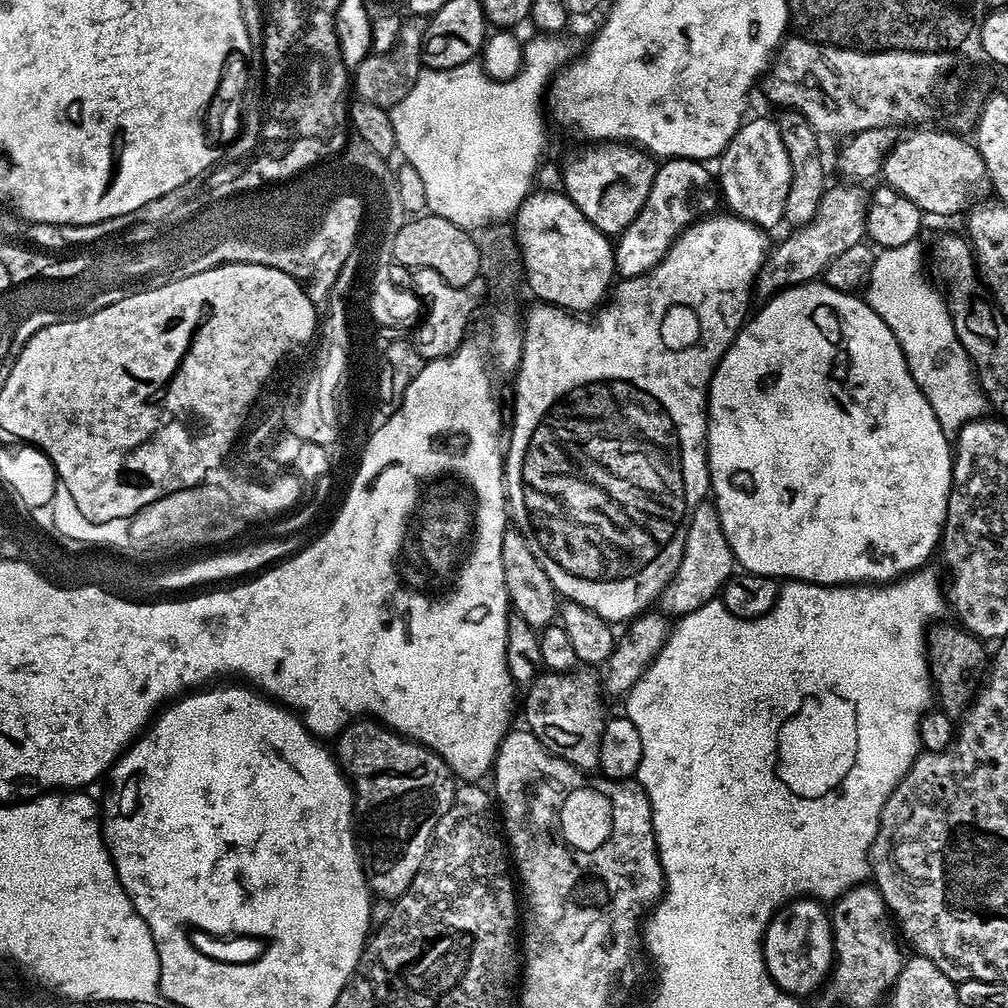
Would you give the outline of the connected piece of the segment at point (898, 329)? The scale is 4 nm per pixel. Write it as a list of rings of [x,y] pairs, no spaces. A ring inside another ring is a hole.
[[[913,242],[876,252],[866,299],[874,314],[878,314],[882,322],[890,326],[894,338],[898,338],[906,366],[922,394],[926,394],[926,402],[930,402],[942,430],[955,434],[971,420],[979,420],[985,415],[986,397],[980,389],[971,358],[962,342],[958,342],[947,299],[926,275],[926,260],[918,244]]]

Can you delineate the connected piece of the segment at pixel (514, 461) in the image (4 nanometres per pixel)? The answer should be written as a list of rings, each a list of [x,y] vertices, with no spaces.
[[[709,214],[691,224],[690,227],[684,229],[677,236],[668,248],[668,252],[660,259],[660,264],[654,266],[646,274],[635,276],[629,280],[621,279],[619,283],[611,289],[610,299],[599,309],[597,318],[593,324],[587,324],[587,319],[581,318],[579,315],[573,314],[558,308],[555,304],[546,304],[543,302],[533,303],[533,308],[525,314],[524,320],[522,316],[522,327],[524,329],[524,353],[518,358],[520,364],[520,373],[516,376],[516,417],[512,420],[512,437],[506,440],[506,455],[504,458],[504,482],[506,485],[506,495],[508,498],[508,511],[510,513],[511,523],[514,525],[515,531],[522,534],[522,538],[526,538],[526,546],[530,546],[530,550],[534,553],[534,558],[538,558],[538,566],[542,566],[542,570],[546,570],[546,574],[554,582],[557,593],[565,601],[573,604],[581,604],[590,610],[594,610],[594,614],[598,614],[604,620],[609,622],[617,622],[616,620],[624,620],[623,622],[631,622],[649,607],[648,604],[657,599],[664,587],[666,587],[672,576],[678,570],[678,562],[682,562],[682,550],[686,546],[686,534],[690,526],[690,518],[694,514],[694,510],[699,504],[705,503],[706,497],[710,492],[710,481],[708,479],[708,450],[706,441],[708,438],[708,383],[716,369],[716,363],[724,357],[724,352],[732,344],[740,327],[744,324],[746,317],[749,315],[748,299],[753,299],[754,289],[756,287],[756,276],[760,272],[761,266],[764,264],[764,257],[770,251],[770,240],[767,240],[765,229],[756,227],[749,220],[743,220],[740,216],[731,214]]]

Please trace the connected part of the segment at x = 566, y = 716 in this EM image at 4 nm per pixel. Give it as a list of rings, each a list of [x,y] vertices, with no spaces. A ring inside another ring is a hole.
[[[545,671],[527,687],[528,697],[525,700],[523,697],[522,708],[524,704],[524,720],[528,723],[525,724],[527,731],[534,733],[553,754],[562,757],[566,762],[570,762],[575,768],[596,770],[600,766],[600,743],[604,733],[606,715],[604,716],[604,704],[600,701],[600,696],[602,697],[601,681],[597,677],[595,680],[588,672],[591,671]]]

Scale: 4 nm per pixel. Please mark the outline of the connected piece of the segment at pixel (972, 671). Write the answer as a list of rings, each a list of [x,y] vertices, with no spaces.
[[[938,622],[925,635],[928,665],[933,676],[934,692],[941,709],[948,715],[961,713],[971,703],[990,664],[985,643],[966,628]]]

